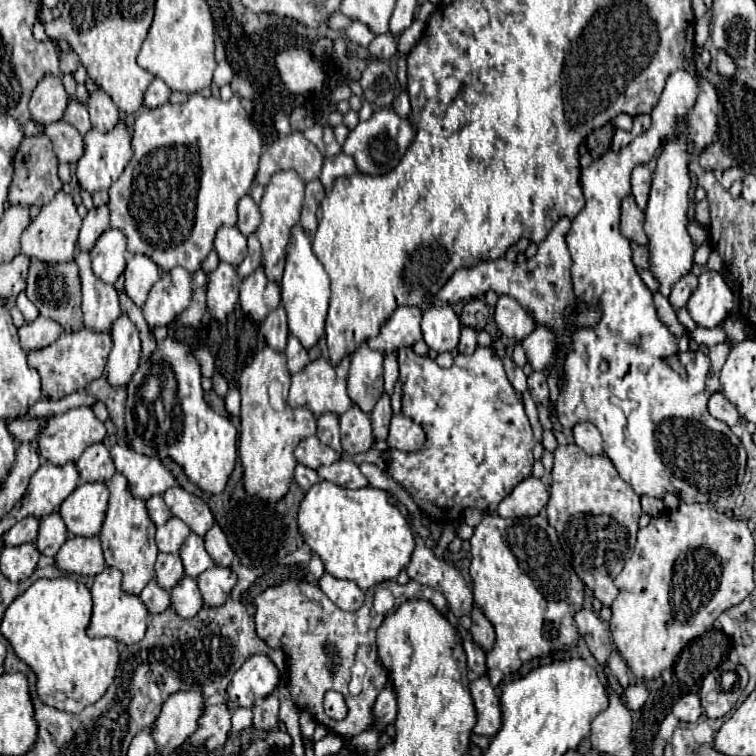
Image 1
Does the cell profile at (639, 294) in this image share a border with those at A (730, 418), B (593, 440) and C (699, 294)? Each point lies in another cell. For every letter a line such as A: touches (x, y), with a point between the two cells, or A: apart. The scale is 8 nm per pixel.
A: touches (714, 416)
B: touches (595, 428)
C: apart

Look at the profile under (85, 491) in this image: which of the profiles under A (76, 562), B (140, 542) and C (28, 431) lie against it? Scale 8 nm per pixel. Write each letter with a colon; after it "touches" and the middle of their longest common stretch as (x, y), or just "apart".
A: touches (83, 536)
B: touches (106, 508)
C: apart

